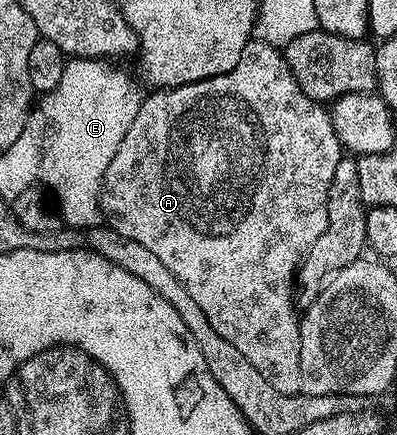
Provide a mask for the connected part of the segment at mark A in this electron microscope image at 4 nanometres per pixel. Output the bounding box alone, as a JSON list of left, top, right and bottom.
[99,37,345,395]

